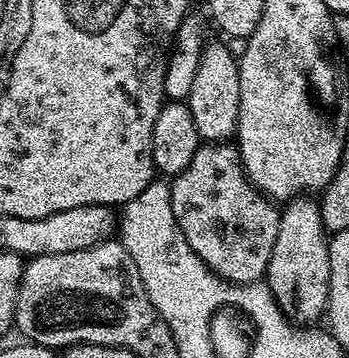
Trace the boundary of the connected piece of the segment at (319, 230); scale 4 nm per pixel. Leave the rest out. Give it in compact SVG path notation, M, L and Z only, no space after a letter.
M300 195L284 204L279 214L277 243L273 243L273 255L265 274L265 284L275 296L279 309L288 321L311 327L327 311L329 295L329 247L328 234L323 228L319 202Z

